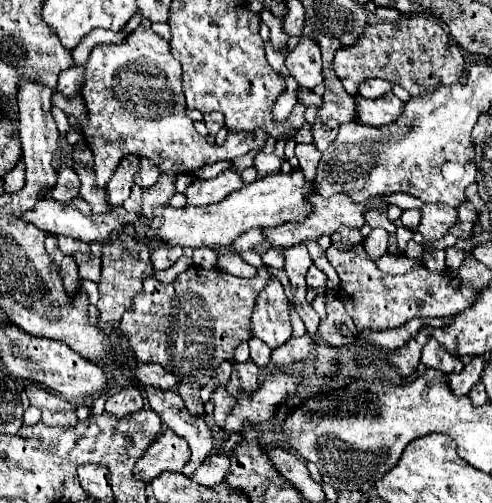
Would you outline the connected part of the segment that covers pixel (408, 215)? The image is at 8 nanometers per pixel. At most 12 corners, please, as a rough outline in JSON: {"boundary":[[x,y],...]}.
{"boundary":[[418,208],[404,210],[400,218],[406,228],[416,230],[422,214]]}

